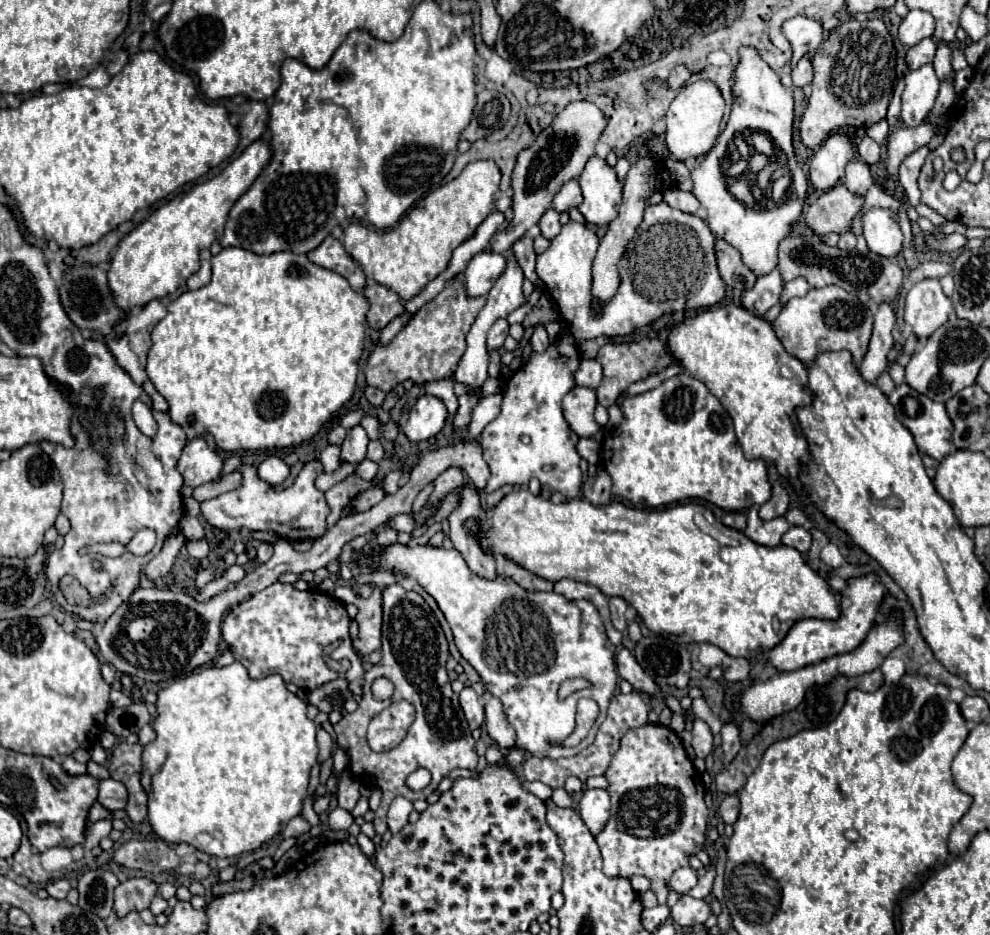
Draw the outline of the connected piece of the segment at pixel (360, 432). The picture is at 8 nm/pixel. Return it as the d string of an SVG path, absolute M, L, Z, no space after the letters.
M356 425L354 429L348 431L344 443L342 443L342 451L340 451L340 461L342 463L352 463L352 465L358 465L364 457L366 457L366 447L368 447L368 435L366 431Z

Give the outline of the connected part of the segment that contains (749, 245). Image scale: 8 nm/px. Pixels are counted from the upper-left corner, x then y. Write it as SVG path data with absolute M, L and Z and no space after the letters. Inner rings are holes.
M742 47L740 63L736 67L734 83L734 105L726 129L716 139L716 145L706 153L704 161L692 171L692 193L700 205L708 211L710 229L716 237L726 239L742 255L742 263L756 275L768 275L776 267L776 251L780 241L788 235L792 223L800 219L800 211L808 197L808 177L800 169L794 155L792 129L794 122L793 91L784 89L780 77L764 63L756 49ZM736 133L762 133L772 143L772 155L768 157L766 169L758 173L754 203L748 205L736 199L724 181L720 161L726 155L728 143ZM768 169L774 169L768 177Z

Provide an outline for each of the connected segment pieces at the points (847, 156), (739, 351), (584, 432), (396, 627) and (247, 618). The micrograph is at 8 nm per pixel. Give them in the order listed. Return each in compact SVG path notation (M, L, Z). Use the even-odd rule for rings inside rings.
M832 133L810 159L810 183L814 189L832 189L844 177L844 169L852 159L854 141L846 135Z
M738 305L704 309L700 313L694 313L692 317L686 317L678 325L666 327L666 351L682 367L684 373L700 379L708 387L708 391L720 399L720 403L734 421L736 437L748 459L768 459L776 465L782 477L796 479L796 475L800 473L800 463L808 463L810 455L806 439L792 411L798 405L812 401L812 395L806 389L808 375L804 371L802 361L786 353L774 329L762 317L752 315L750 311L744 311L744 307Z
M574 387L562 399L564 417L578 437L592 437L600 429L600 425L594 419L594 407L596 393L588 387Z
M394 583L384 589L384 625L382 625L382 659L364 675L362 687L362 701L358 703L356 713L344 713L342 719L334 725L336 743L348 755L348 769L364 781L368 787L378 787L382 791L382 803L374 817L374 829L382 835L386 825L388 805L394 797L402 795L410 801L426 799L438 783L452 771L452 769L476 769L478 755L474 747L474 739L466 717L460 705L452 705L452 687L446 673L448 661L448 641L444 631L434 617L428 603L414 591L406 591L402 585ZM376 677L388 677L396 685L396 693L388 701L376 701L370 693L370 685ZM392 701L410 701L416 709L414 723L410 725L402 743L398 743L390 751L376 753L366 743L366 727L374 715L386 709ZM418 767L426 767L432 773L432 781L426 789L414 793L406 787L406 777L416 771Z
M278 581L230 607L222 623L222 639L228 643L236 661L248 669L252 679L278 673L284 683L294 683L300 689L318 689L338 677L348 681L356 679L354 661L360 663L360 659L352 649L348 627L350 617L338 599L316 589L298 591ZM344 657L352 663L344 675L326 665L328 659L340 661Z

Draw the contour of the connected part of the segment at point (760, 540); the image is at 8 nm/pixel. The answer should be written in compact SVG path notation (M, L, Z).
M752 505L748 509L748 527L746 527L744 535L758 545L776 547L776 545L780 545L780 539L782 539L784 531L788 531L788 527L790 527L790 523L784 517L776 517L772 521L760 519L758 507Z

